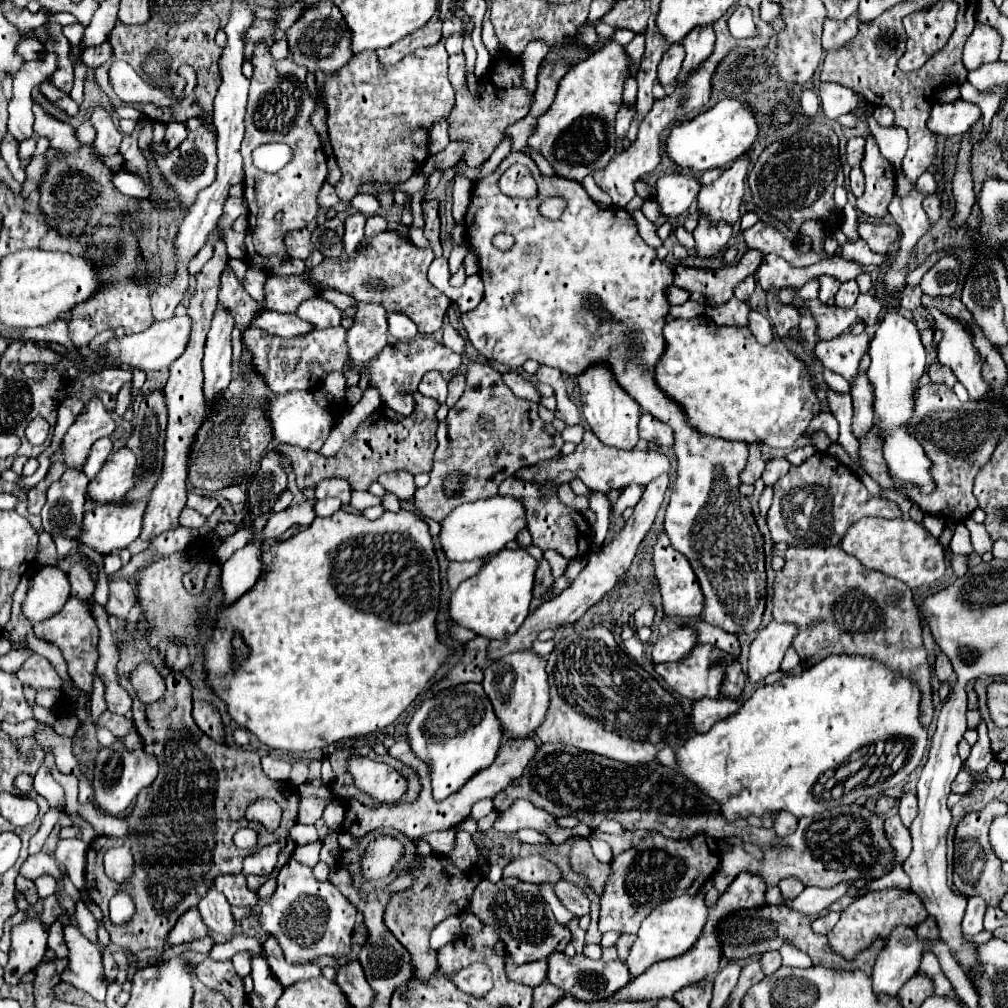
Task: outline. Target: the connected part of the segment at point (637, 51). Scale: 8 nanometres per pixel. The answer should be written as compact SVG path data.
M638 34L624 50L626 50L626 56L630 58L628 72L634 76L640 68L640 60L642 60L642 54L644 54L644 34Z

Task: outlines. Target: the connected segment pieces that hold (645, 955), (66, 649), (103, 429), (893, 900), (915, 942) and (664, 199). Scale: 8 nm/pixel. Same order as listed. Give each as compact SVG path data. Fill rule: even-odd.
M698 892L694 896L684 894L680 898L672 898L660 906L656 906L656 910L652 910L652 914L642 922L642 926L638 930L638 938L626 960L630 974L638 976L654 962L666 960L666 958L676 958L678 954L684 954L686 950L690 950L694 946L694 942L698 940L706 920L708 920L708 908L704 904L704 892Z
M68 598L68 602L60 610L60 614L56 614L56 618L52 618L48 622L40 622L40 626L34 626L34 634L40 640L52 642L54 646L60 648L60 652L68 664L70 678L86 696L90 696L92 682L94 682L94 670L96 670L96 662L98 662L98 648L96 648L98 646L98 630L96 630L92 612L88 610L88 602L80 602L78 598Z
M92 396L70 426L64 438L64 448L52 460L64 462L66 466L82 468L94 440L98 440L100 436L110 436L114 428L116 424L112 414L106 410L98 396Z
M898 888L878 890L858 898L854 904L850 904L846 910L840 912L838 924L828 932L828 942L836 954L840 954L844 960L852 960L856 954L872 946L876 938L886 940L892 934L892 930L896 930L898 926L916 928L926 918L928 918L928 912L924 910L924 904L914 892L898 890Z
M896 930L892 938L884 942L872 972L874 994L896 996L900 986L908 982L918 970L924 942L918 940L914 930Z
M690 174L662 176L656 182L656 196L654 196L660 208L660 216L666 220L682 216L698 196L700 188L702 184L698 176L690 176Z

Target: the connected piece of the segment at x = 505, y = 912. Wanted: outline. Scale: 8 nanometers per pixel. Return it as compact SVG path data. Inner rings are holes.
M506 878L498 884L482 880L476 886L470 902L480 922L492 926L502 936L514 964L542 960L556 950L564 952L566 944L572 940L570 930L556 922L550 906L544 902L540 894L540 884L528 884L518 878Z

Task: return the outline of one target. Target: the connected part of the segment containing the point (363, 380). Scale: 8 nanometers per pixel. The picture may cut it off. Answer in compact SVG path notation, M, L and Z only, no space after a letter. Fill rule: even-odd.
M360 302L358 306L360 310L356 310L354 314L354 324L346 334L346 342L352 364L362 368L358 386L366 390L370 374L364 372L364 364L374 356L378 356L388 344L388 318L386 318L386 308L382 304Z

